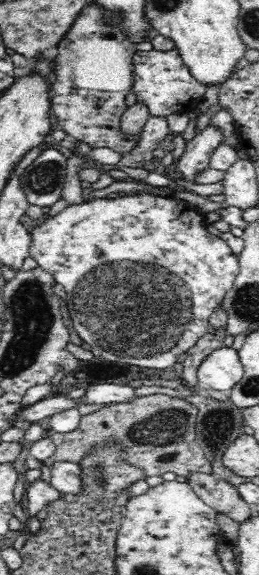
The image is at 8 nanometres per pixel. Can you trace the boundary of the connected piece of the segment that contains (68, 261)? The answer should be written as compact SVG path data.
M129 193L117 198L97 198L80 204L68 205L62 212L48 217L41 225L30 228L31 245L29 255L48 272L57 284L65 287L66 302L76 334L87 344L93 356L100 356L114 364L132 364L142 368L170 368L176 364L176 358L190 350L202 335L208 332L209 320L216 306L221 304L225 294L233 286L239 274L239 255L235 254L220 237L212 235L206 229L208 222L196 206L177 199L173 195L152 195Z

